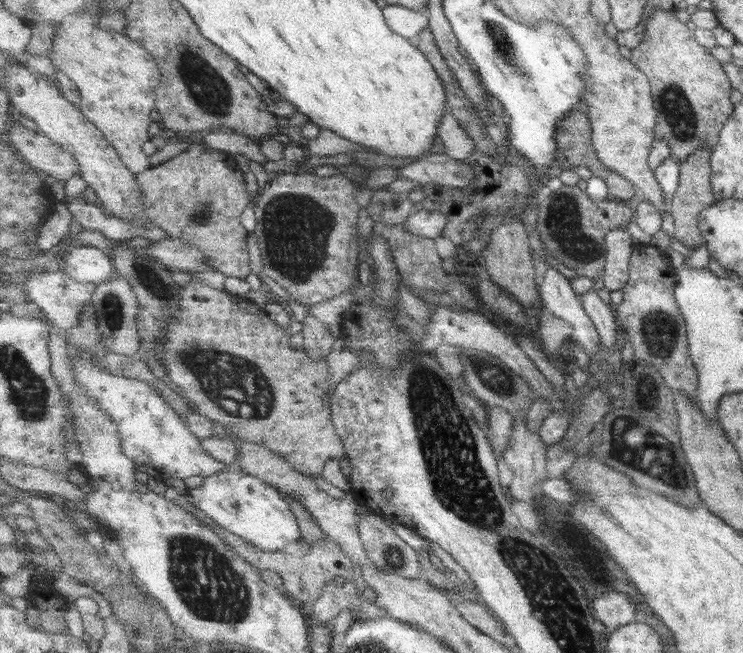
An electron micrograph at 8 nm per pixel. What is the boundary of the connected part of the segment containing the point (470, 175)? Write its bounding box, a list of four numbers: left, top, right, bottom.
[399,153,476,188]

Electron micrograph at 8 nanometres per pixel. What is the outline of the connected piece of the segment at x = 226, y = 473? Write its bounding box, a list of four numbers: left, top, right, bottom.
[187,469,303,552]

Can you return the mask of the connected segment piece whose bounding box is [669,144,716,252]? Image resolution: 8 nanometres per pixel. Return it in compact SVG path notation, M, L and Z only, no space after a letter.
M703 144L701 148L695 150L686 160L680 160L678 189L676 189L673 201L669 207L669 213L673 216L675 237L692 252L704 242L698 228L698 219L702 209L714 204L714 201L716 201L709 182L711 152L712 146Z

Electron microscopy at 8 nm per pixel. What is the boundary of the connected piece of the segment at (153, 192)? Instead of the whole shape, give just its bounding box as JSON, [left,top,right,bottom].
[137,140,252,279]

